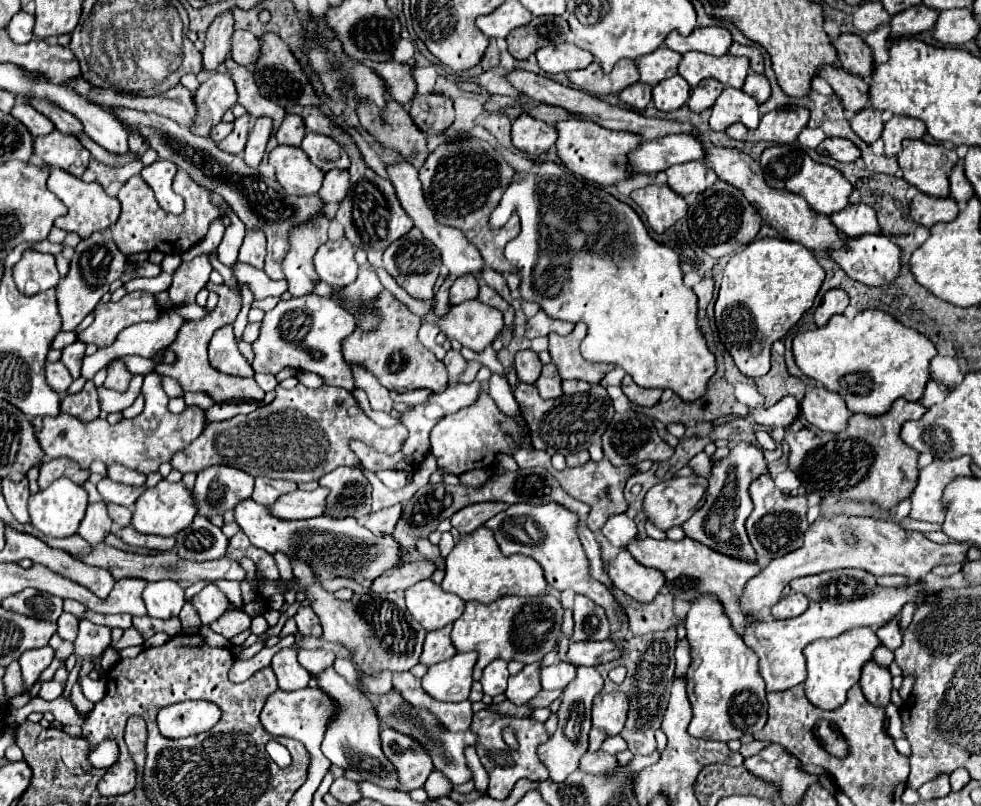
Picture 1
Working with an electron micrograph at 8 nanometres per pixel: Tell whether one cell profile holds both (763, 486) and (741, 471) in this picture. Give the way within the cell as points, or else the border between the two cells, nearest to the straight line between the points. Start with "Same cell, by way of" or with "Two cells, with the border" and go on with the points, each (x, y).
Two cells, with the border (757, 562), (758, 558), (755, 549), (746, 531), (747, 518), (753, 511), (753, 503), (748, 491), (749, 486), (759, 476), (768, 473)

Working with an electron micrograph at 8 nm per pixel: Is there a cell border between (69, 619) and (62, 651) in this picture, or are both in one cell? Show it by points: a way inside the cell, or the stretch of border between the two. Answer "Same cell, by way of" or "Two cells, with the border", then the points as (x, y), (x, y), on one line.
Two cells, with the border (57, 633), (63, 640), (68, 640), (69, 642), (74, 643)

